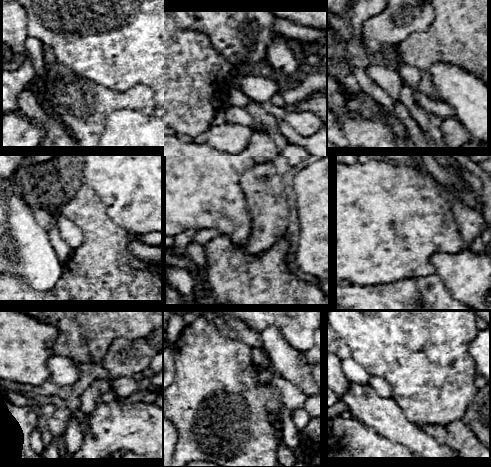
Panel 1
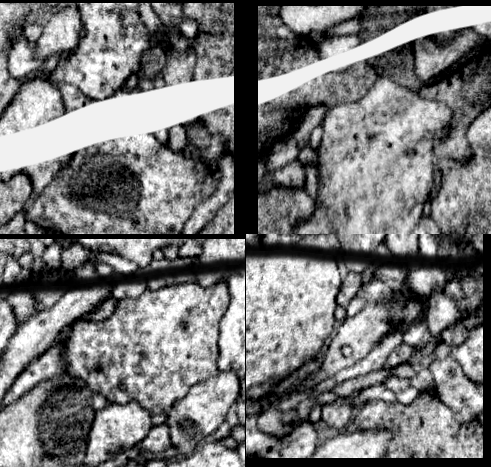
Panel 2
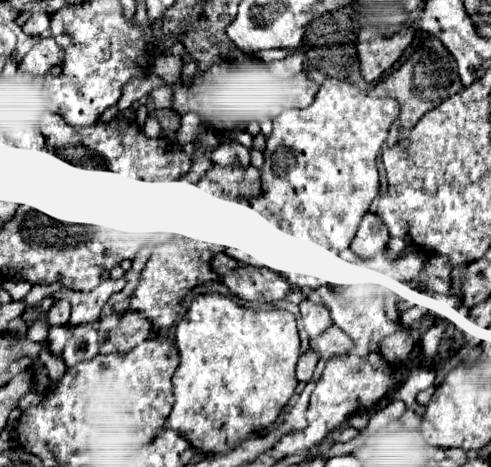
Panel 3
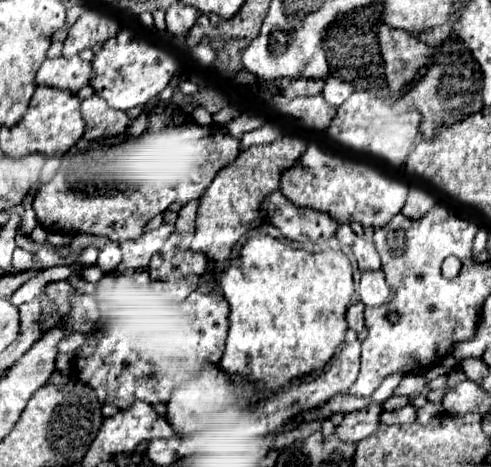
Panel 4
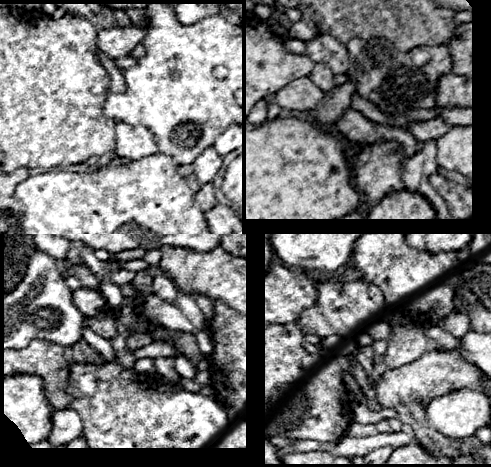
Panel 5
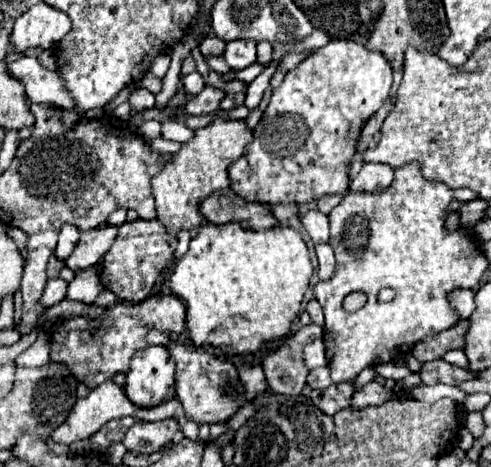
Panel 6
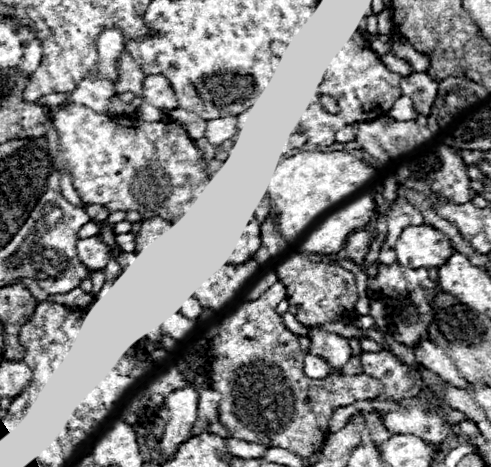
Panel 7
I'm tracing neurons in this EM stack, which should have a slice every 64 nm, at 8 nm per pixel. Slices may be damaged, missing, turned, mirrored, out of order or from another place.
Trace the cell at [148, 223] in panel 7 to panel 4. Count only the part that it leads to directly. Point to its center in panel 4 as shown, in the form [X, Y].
[231, 205]

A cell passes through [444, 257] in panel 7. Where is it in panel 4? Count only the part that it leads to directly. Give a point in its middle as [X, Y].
[191, 408]

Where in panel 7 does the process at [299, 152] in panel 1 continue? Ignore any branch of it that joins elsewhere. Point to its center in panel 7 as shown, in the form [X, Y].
[218, 130]

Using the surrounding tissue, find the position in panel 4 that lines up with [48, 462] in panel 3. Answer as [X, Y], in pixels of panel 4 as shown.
[100, 400]

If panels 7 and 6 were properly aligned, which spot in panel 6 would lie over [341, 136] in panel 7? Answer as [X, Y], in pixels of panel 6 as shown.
[314, 305]

